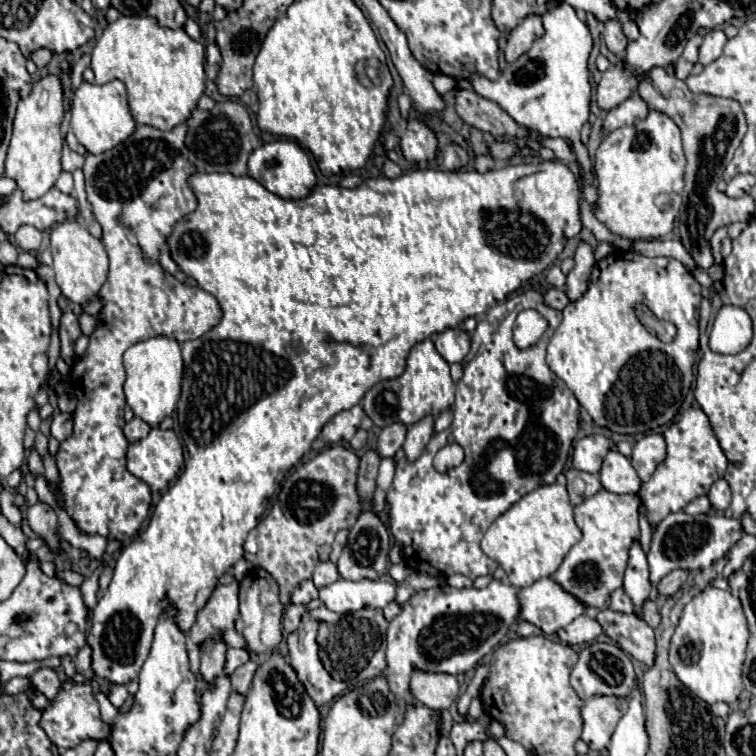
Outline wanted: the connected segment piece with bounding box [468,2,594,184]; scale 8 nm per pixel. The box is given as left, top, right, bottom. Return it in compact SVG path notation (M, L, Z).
M566 2L546 12L542 20L546 34L538 38L526 54L512 62L496 82L488 80L482 74L474 74L472 78L468 78L468 82L472 84L478 96L496 102L504 112L508 112L520 126L526 126L530 132L550 138L572 140L576 158L586 172L586 182L592 184L592 162L588 158L586 146L580 142L580 128L590 114L592 84L588 70L588 54L592 50L592 36L588 26L578 20L574 8L570 8L570 4Z

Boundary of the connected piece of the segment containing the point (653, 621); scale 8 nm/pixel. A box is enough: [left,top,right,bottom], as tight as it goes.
[642,600,660,628]

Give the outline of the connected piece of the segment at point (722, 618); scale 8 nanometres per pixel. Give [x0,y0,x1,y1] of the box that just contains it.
[670,586,748,704]

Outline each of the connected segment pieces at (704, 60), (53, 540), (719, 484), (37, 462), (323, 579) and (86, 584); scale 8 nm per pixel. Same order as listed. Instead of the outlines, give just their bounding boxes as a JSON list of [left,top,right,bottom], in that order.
[[700,30,726,66],[28,502,60,548],[708,478,732,512],[28,448,44,478],[314,560,340,588],[80,572,98,610]]

